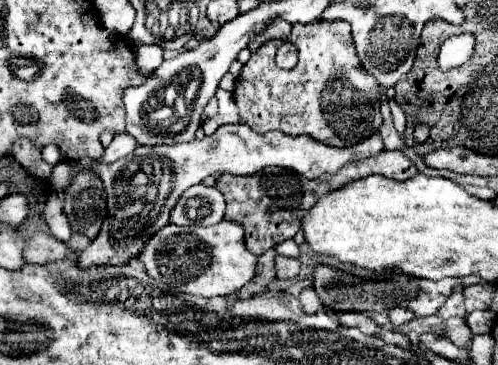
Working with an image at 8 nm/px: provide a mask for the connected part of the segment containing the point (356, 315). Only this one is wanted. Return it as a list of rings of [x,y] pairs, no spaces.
[[[336,312],[336,318],[340,326],[346,328],[358,328],[364,334],[376,334],[378,326],[366,312]]]

